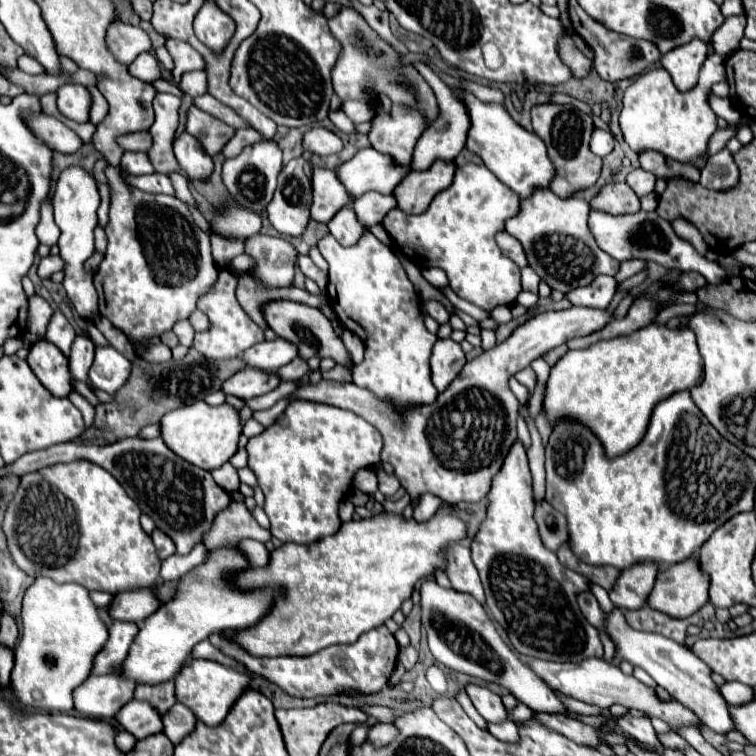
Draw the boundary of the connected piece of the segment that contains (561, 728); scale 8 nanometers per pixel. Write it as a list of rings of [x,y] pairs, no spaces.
[[[535,713],[535,717],[549,729],[557,731],[559,735],[563,737],[569,737],[571,741],[575,743],[581,743],[581,745],[591,745],[591,747],[597,747],[599,745],[599,739],[597,739],[597,731],[571,719],[571,717],[563,717],[559,713]]]

